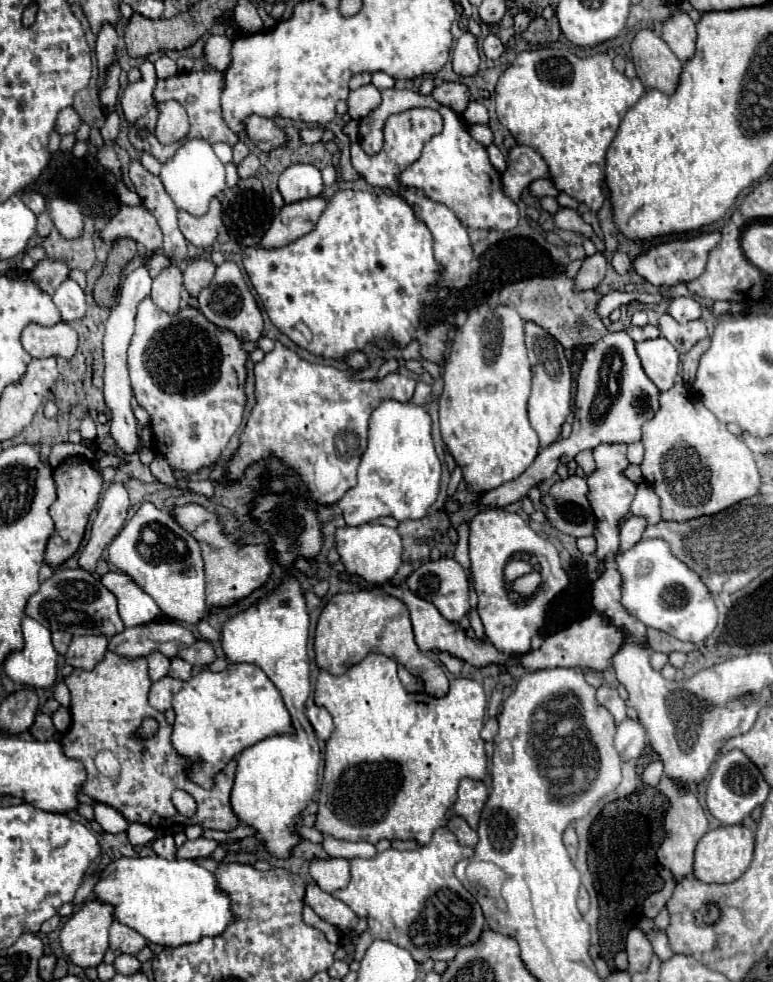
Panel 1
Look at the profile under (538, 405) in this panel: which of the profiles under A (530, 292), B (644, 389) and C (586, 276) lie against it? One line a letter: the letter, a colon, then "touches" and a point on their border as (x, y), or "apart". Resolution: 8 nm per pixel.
A: touches (546, 331)
B: touches (550, 444)
C: apart

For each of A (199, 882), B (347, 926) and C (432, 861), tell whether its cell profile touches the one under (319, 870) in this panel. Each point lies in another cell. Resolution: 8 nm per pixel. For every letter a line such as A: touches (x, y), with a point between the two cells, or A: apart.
A: apart
B: touches (320, 888)
C: touches (349, 879)

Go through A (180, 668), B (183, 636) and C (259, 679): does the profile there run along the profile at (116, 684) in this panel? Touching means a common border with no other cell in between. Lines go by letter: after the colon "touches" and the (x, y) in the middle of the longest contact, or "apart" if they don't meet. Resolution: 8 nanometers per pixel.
A: apart
B: touches (124, 656)
C: touches (189, 764)

